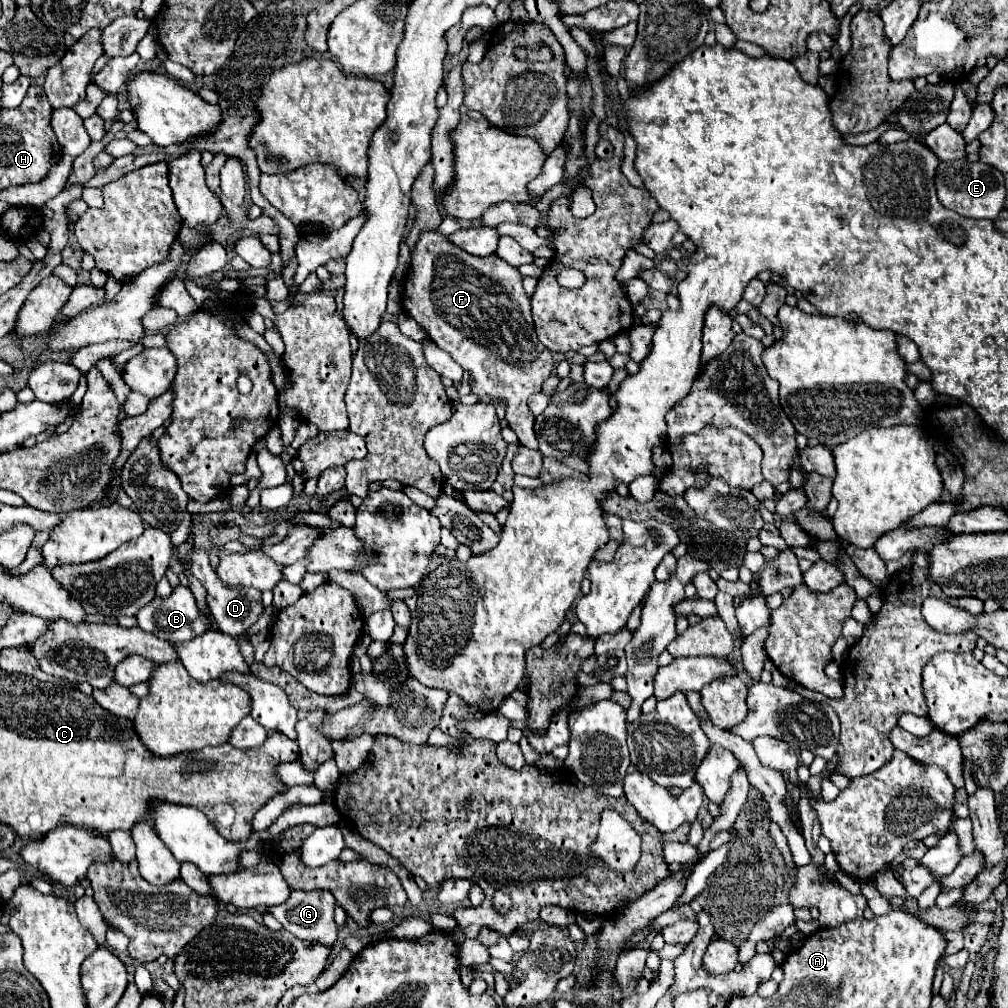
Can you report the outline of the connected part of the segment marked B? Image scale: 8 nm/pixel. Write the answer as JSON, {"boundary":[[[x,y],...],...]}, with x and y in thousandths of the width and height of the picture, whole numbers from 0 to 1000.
{"boundary":[[[177,580],[171,584],[171,588],[161,594],[161,592],[153,592],[147,600],[143,600],[137,608],[135,608],[135,620],[141,624],[141,626],[147,626],[151,630],[155,630],[157,634],[163,634],[163,636],[171,636],[171,638],[177,638],[177,636],[188,636],[200,628],[204,628],[210,620],[208,612],[202,612],[196,602],[194,602],[194,594],[190,590],[190,586],[183,580]]]}

